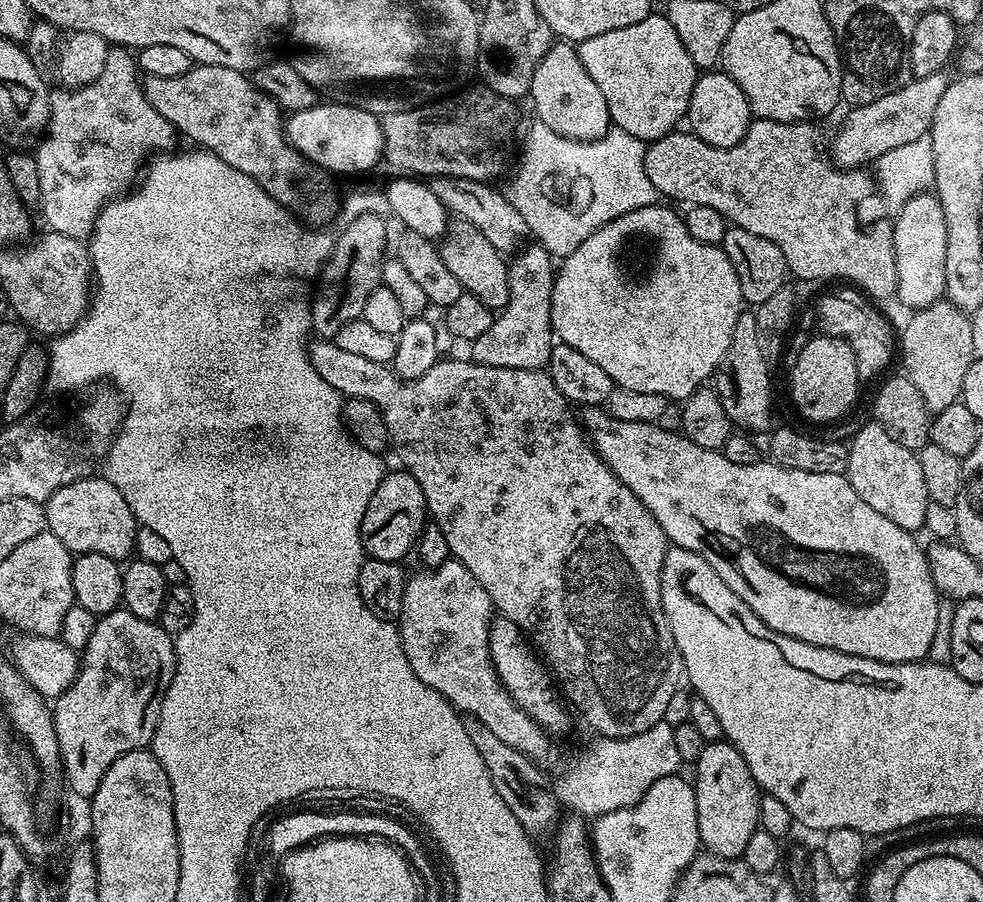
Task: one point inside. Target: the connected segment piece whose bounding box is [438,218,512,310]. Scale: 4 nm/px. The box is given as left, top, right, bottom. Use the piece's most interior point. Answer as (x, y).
(482, 272)

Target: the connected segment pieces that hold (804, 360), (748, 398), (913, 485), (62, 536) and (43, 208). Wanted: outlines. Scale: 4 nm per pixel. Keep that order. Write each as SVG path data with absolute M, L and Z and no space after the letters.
M816 334L809 338L800 352L795 353L794 359L796 365L792 368L792 400L806 419L824 424L851 410L862 381L854 362L854 350L850 350L846 342L833 336Z
M741 311L738 322L734 322L734 334L730 338L728 353L714 373L715 392L720 396L726 414L737 429L752 430L748 428L767 426L768 411L772 408L772 376L768 368L770 362L762 358L762 350L758 346L755 311Z
M869 423L858 429L856 437L847 445L849 466L846 475L850 486L854 486L858 498L862 498L866 506L874 506L882 518L890 518L894 526L902 526L907 532L919 533L924 528L929 502L926 482L922 482L920 457L915 451L894 442L880 423Z
M87 478L76 480L66 485L54 493L44 504L44 518L46 521L47 531L62 542L68 551L73 554L85 556L86 554L102 554L106 558L117 562L124 562L133 555L136 547L136 533L138 525L126 498L118 494L116 487L103 478Z
M109 47L105 69L96 81L80 88L59 91L51 93L46 135L34 149L41 190L38 212L44 215L51 231L66 234L75 240L87 241L105 204L125 195L137 183L138 173L145 167L149 157L153 154L171 153L177 147L178 133L174 125L166 122L166 118L162 118L162 114L158 114L158 110L146 102L144 86L138 75L138 64L129 49Z

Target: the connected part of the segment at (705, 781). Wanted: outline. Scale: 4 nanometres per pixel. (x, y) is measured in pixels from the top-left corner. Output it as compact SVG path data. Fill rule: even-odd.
M723 739L705 743L694 769L701 845L715 856L731 860L743 857L750 834L754 834L760 826L758 806L762 792L750 774L750 766L746 766L742 754L738 754L734 745Z

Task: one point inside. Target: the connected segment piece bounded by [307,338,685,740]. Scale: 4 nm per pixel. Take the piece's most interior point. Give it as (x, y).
(567, 552)

